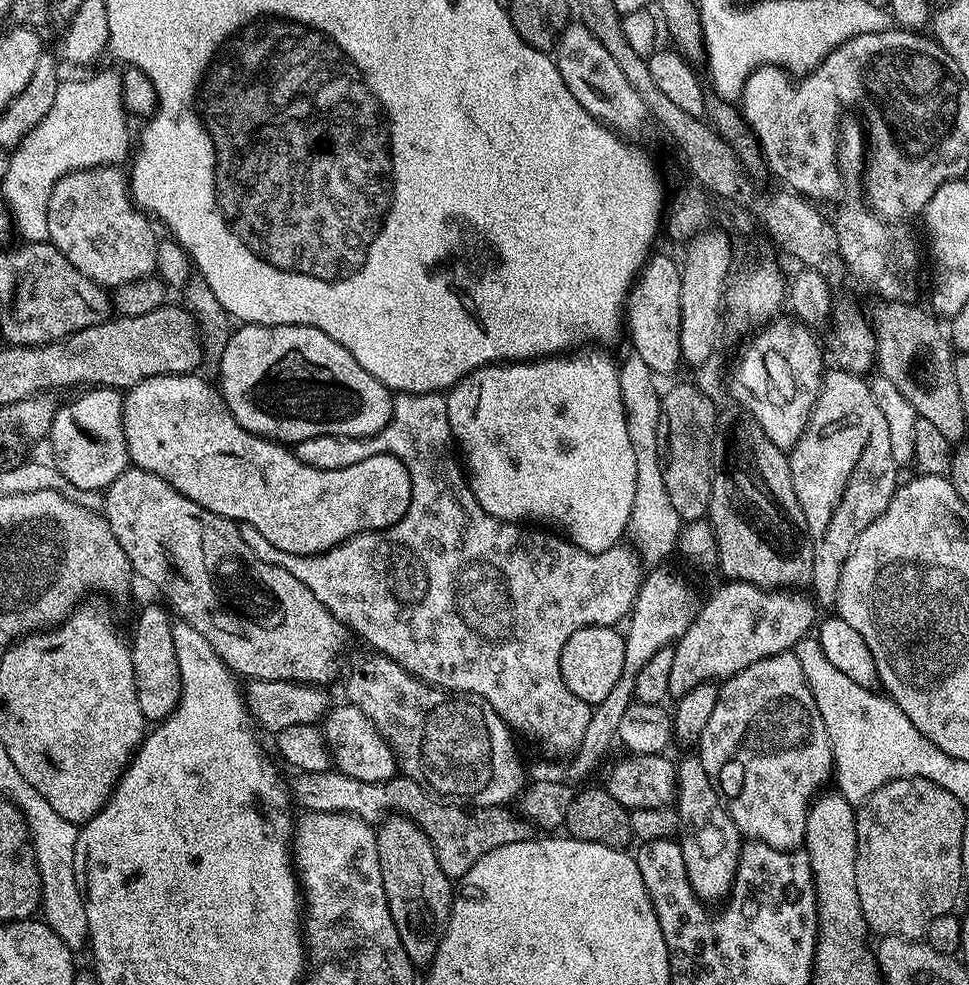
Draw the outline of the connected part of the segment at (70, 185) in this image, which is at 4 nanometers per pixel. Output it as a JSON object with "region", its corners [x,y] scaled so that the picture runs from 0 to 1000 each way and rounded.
{"region":[[[120,169],[86,171],[68,177],[58,186],[52,197],[50,210],[50,244],[89,282],[112,294],[130,286],[144,284],[161,275],[161,250],[163,239],[157,232],[158,224],[136,205],[134,183]]]}

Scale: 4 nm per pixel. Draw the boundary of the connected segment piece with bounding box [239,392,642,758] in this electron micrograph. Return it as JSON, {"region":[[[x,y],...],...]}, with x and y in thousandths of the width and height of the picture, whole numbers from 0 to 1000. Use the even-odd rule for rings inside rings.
{"region":[[[414,398],[405,408],[405,426],[390,441],[374,445],[328,441],[328,445],[316,445],[303,453],[305,464],[312,469],[336,477],[345,477],[358,471],[374,469],[374,465],[382,465],[386,461],[410,463],[419,473],[425,490],[423,514],[410,532],[389,540],[372,540],[367,544],[362,544],[360,548],[355,548],[352,552],[323,564],[295,562],[295,558],[287,558],[287,554],[279,554],[279,550],[275,550],[275,546],[270,546],[270,542],[266,542],[266,538],[262,538],[262,534],[257,532],[247,533],[250,550],[254,550],[254,554],[258,554],[258,558],[262,558],[262,562],[266,562],[266,566],[270,566],[270,571],[291,575],[291,579],[303,583],[303,587],[308,587],[308,591],[312,591],[312,595],[316,595],[316,599],[320,599],[320,603],[324,603],[324,607],[328,611],[332,611],[332,615],[336,619],[341,619],[341,623],[345,623],[345,627],[352,629],[355,637],[366,645],[368,642],[380,653],[377,655],[381,659],[387,660],[391,665],[401,666],[411,676],[415,676],[423,685],[431,687],[439,694],[447,694],[450,698],[458,698],[462,703],[484,703],[490,707],[496,707],[502,713],[506,713],[506,717],[510,717],[510,721],[520,730],[525,740],[531,741],[534,744],[536,744],[535,742],[546,743],[557,754],[557,759],[563,766],[589,769],[591,764],[599,761],[599,754],[605,746],[605,737],[610,731],[612,716],[601,713],[601,709],[596,709],[596,705],[588,705],[588,696],[584,696],[584,692],[580,692],[580,684],[578,683],[580,656],[588,648],[588,644],[592,644],[592,640],[616,636],[636,636],[639,635],[640,628],[643,630],[649,624],[652,620],[652,613],[655,611],[656,601],[662,593],[663,580],[660,581],[660,575],[663,576],[663,569],[651,555],[648,557],[644,556],[645,554],[637,554],[621,562],[609,562],[605,558],[592,554],[581,543],[571,542],[566,538],[554,538],[549,534],[538,534],[527,528],[515,528],[502,522],[502,518],[497,518],[497,514],[493,514],[480,480],[477,478],[476,468],[467,455],[466,438],[462,431],[461,405],[453,398]]]}

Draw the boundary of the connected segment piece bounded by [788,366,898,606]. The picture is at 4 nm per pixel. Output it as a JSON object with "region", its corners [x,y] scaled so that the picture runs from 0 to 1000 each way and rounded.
{"region":[[[866,372],[851,377],[832,437],[828,437],[813,463],[819,502],[824,502],[828,522],[832,522],[834,541],[840,554],[840,583],[836,601],[846,615],[862,614],[869,575],[877,562],[879,551],[888,545],[890,538],[894,538],[894,534],[898,534],[898,530],[902,530],[902,526],[910,523],[914,514],[918,514],[918,506],[927,494],[927,472],[918,461],[918,437],[914,432],[914,423],[910,421],[906,408],[902,408],[897,387],[892,385],[891,381],[875,378]]]}

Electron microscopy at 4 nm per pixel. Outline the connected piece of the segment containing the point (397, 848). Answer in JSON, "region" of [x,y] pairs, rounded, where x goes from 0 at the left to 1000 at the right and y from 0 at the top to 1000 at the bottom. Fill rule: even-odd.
{"region":[[[405,826],[401,829],[401,832],[396,830],[391,834],[388,858],[402,932],[407,932],[411,952],[426,981],[441,981],[446,978],[462,943],[469,897],[452,879],[448,863],[434,841],[419,828]]]}

